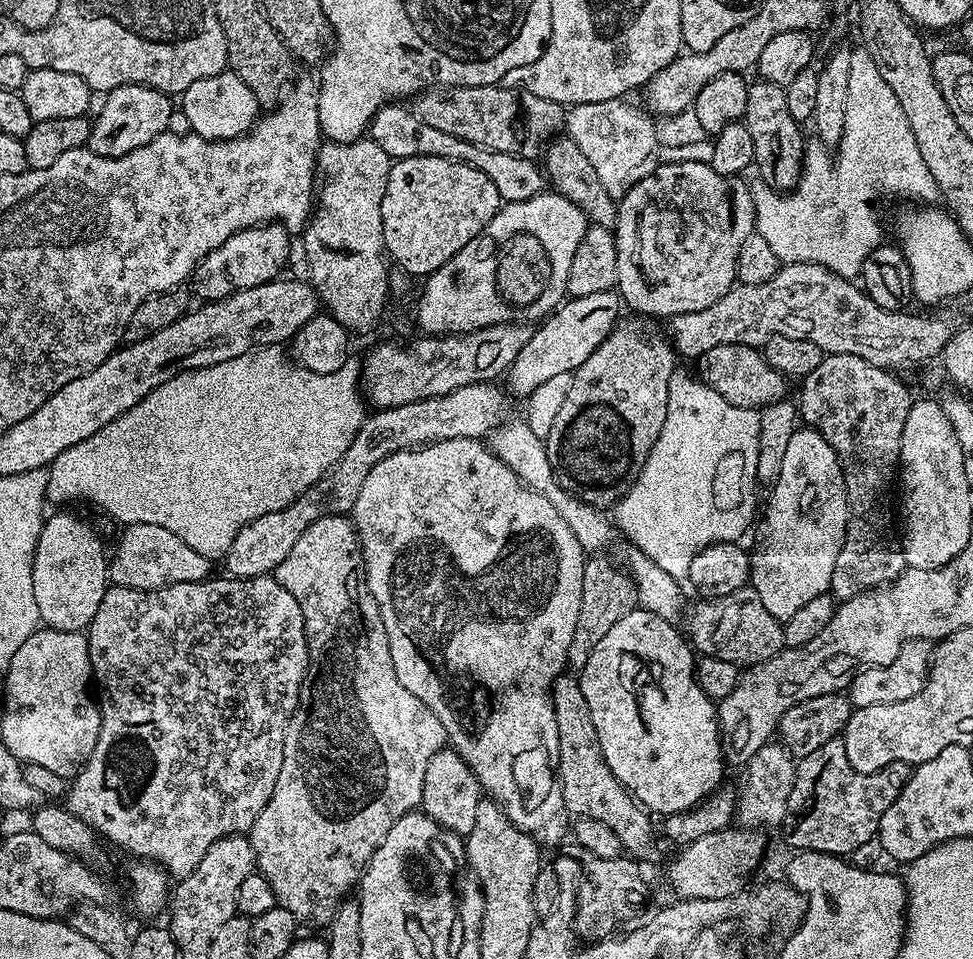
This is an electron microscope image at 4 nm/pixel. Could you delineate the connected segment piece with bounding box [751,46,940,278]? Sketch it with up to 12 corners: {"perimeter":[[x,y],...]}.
{"perimeter":[[863,46],[836,152],[812,142],[781,194],[751,185],[781,265],[859,277],[876,200],[940,196]]}

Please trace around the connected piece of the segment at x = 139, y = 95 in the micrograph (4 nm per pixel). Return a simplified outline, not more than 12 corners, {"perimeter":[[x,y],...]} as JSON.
{"perimeter":[[145,84],[107,93],[86,145],[130,154],[168,131],[174,100]]}

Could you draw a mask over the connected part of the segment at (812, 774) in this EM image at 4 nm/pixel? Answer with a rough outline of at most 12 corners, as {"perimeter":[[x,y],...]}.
{"perimeter":[[840,738],[796,765],[793,849],[847,857],[909,775],[856,772]]}

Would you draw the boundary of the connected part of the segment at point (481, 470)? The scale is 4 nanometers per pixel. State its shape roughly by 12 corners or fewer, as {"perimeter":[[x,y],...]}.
{"perimeter":[[484,440],[350,519],[398,682],[541,846],[586,553]]}

